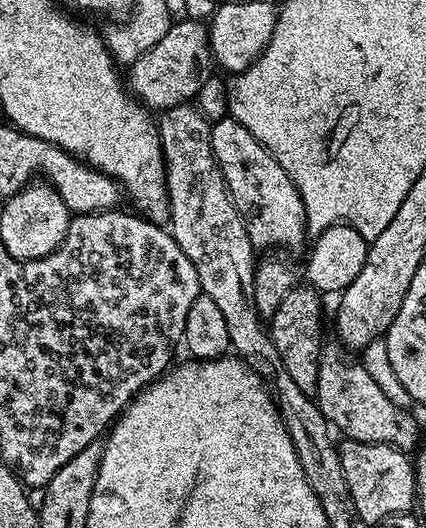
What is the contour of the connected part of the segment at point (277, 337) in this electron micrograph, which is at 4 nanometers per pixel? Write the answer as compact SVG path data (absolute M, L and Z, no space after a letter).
M294 285L290 291L284 292L273 311L273 320L268 320L267 330L273 339L275 349L287 369L291 373L291 381L303 389L303 393L316 396L319 381L319 357L323 346L321 339L321 299L312 286Z

